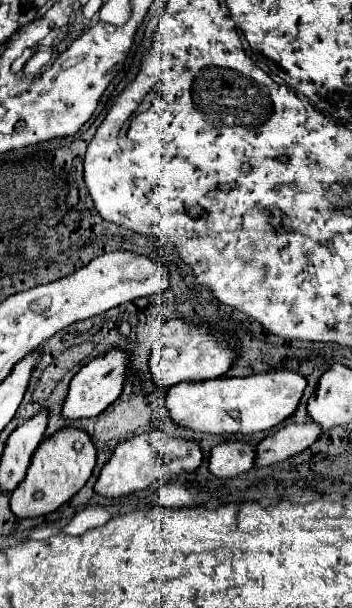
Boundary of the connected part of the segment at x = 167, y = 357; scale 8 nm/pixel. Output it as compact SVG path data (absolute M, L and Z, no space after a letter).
M183 319L167 321L161 333L161 339L153 343L153 353L149 359L153 383L159 389L167 391L169 387L183 381L207 381L207 379L225 375L225 371L229 371L235 359L235 349L229 347L227 339L229 339L227 333L213 335L209 327L189 325Z

